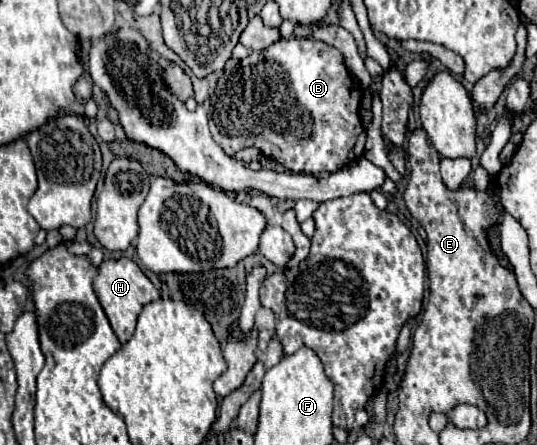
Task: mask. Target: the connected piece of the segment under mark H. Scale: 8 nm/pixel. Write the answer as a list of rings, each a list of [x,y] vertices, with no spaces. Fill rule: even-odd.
[[[119,258],[119,260],[103,260],[103,264],[99,266],[99,274],[93,280],[93,288],[95,294],[111,322],[113,332],[117,334],[119,342],[125,344],[133,332],[135,332],[135,324],[137,324],[137,316],[141,312],[141,308],[149,302],[159,300],[160,293],[157,288],[151,284],[151,280],[143,274],[143,270],[129,258]]]

